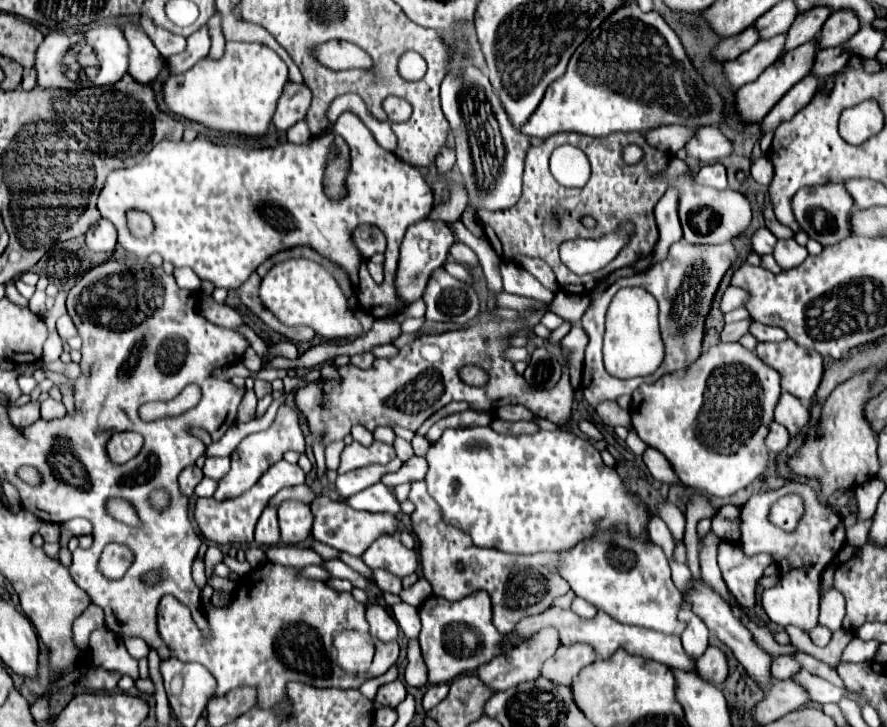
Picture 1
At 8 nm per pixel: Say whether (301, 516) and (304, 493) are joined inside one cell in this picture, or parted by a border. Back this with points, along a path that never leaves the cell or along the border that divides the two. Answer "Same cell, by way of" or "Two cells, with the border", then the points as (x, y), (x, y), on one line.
Two cells, with the border (278, 509), (283, 502), (292, 499), (310, 505)

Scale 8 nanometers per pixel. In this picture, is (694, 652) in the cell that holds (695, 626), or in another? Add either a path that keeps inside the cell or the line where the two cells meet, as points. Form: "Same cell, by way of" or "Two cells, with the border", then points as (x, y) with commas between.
Same cell, by way of (697, 639)

